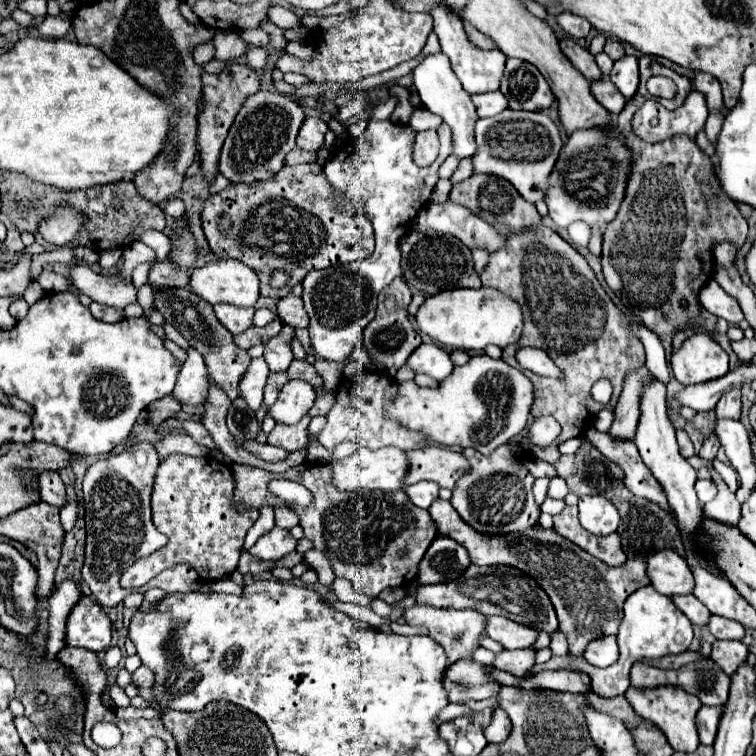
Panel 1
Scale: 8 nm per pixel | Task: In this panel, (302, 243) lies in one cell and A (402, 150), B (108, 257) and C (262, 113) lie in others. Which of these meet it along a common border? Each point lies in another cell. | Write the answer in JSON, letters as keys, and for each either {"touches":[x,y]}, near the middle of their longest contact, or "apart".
{"A":{"touches":[354,260]},"B":"apart","C":{"touches":[259,180]}}

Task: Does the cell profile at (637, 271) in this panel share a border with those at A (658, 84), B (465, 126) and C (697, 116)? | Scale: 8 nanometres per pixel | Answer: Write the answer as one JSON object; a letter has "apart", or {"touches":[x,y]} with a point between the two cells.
{"A":{"touches":[661,96]},"B":"apart","C":{"touches":[667,109]}}

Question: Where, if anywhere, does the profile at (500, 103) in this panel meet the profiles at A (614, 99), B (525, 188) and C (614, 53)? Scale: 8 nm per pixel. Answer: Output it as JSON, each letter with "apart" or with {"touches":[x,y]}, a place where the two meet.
{"A":"apart","B":{"touches":[495,115]},"C":"apart"}

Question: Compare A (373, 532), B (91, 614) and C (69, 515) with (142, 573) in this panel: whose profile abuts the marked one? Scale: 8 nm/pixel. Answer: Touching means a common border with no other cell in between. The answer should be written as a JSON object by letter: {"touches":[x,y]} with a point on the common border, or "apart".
{"A":{"touches":[232,493]},"B":"apart","C":"apart"}

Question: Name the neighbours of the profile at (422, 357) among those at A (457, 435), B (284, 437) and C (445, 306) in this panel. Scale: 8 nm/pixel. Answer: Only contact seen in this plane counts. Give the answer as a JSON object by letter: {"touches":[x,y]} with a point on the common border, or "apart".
{"A":{"touches":[447,376]},"B":"apart","C":{"touches":[440,345]}}

